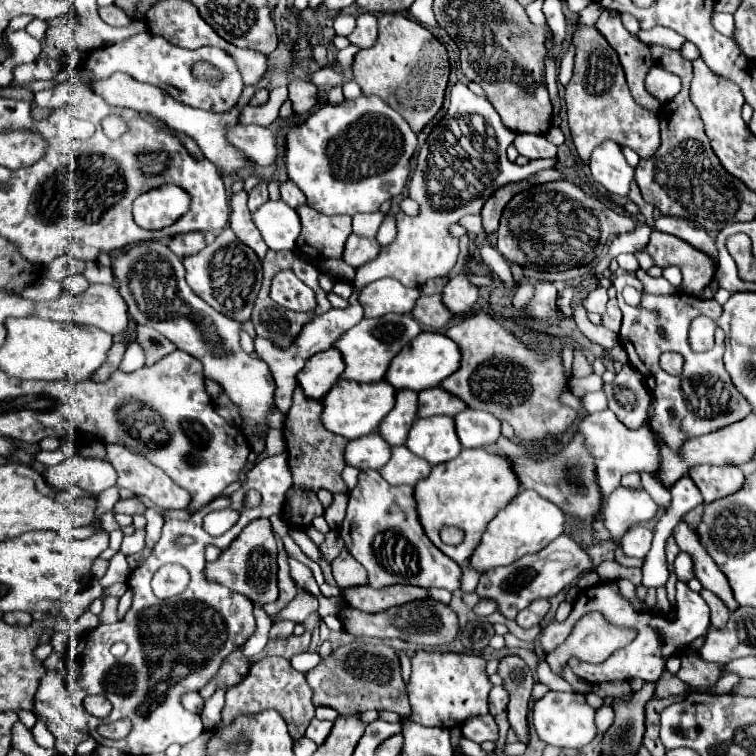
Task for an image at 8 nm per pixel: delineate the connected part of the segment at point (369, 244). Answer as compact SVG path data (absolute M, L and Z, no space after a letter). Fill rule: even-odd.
M350 235L344 249L344 261L352 267L360 267L368 261L372 261L380 251L380 245L376 239L364 239L358 235Z

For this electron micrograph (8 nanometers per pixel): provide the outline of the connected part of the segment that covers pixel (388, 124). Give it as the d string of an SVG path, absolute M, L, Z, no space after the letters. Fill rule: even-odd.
M360 95L342 103L326 103L304 123L286 129L286 165L290 179L308 197L308 205L324 215L374 213L386 199L398 197L410 177L410 159L418 149L418 137L406 119L376 95Z

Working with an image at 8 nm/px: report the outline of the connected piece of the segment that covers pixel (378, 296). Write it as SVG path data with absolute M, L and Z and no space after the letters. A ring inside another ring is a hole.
M378 279L358 291L366 319L382 317L386 313L410 313L418 297L418 289L404 287L396 279Z

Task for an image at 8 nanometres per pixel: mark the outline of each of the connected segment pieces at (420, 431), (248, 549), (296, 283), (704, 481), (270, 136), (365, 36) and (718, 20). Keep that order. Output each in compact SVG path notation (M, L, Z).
M452 417L416 419L408 433L406 447L414 455L418 455L434 465L446 463L446 461L458 457L462 451Z
M256 519L242 529L242 533L234 539L234 543L230 543L230 547L224 549L216 561L206 563L206 579L214 581L218 585L224 585L236 593L242 593L258 605L272 603L278 599L276 555L278 555L276 537L274 537L274 531L270 527L270 521Z
M284 269L274 275L270 285L270 299L298 313L308 313L308 311L314 311L316 307L314 291L310 291L290 269Z
M734 465L690 467L688 477L694 479L694 483L700 489L706 503L710 503L714 499L720 499L720 497L732 495L744 483L742 471L738 467L734 467Z
M236 125L228 131L228 141L242 149L256 165L270 167L278 159L276 133L260 125Z
M362 13L356 17L356 29L348 35L348 41L358 49L368 49L376 43L376 35L378 35L376 17L372 13Z
M714 12L712 16L714 28L725 36L732 37L735 28L734 16L726 13Z

